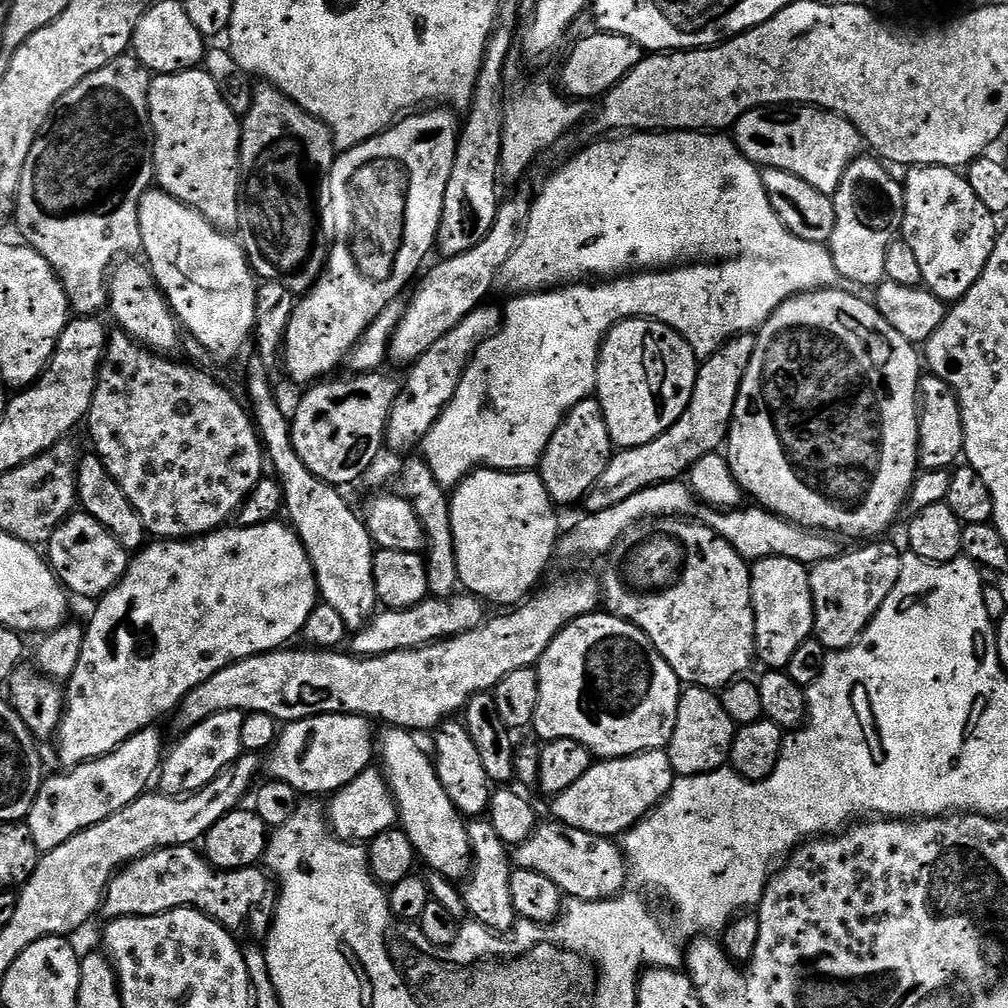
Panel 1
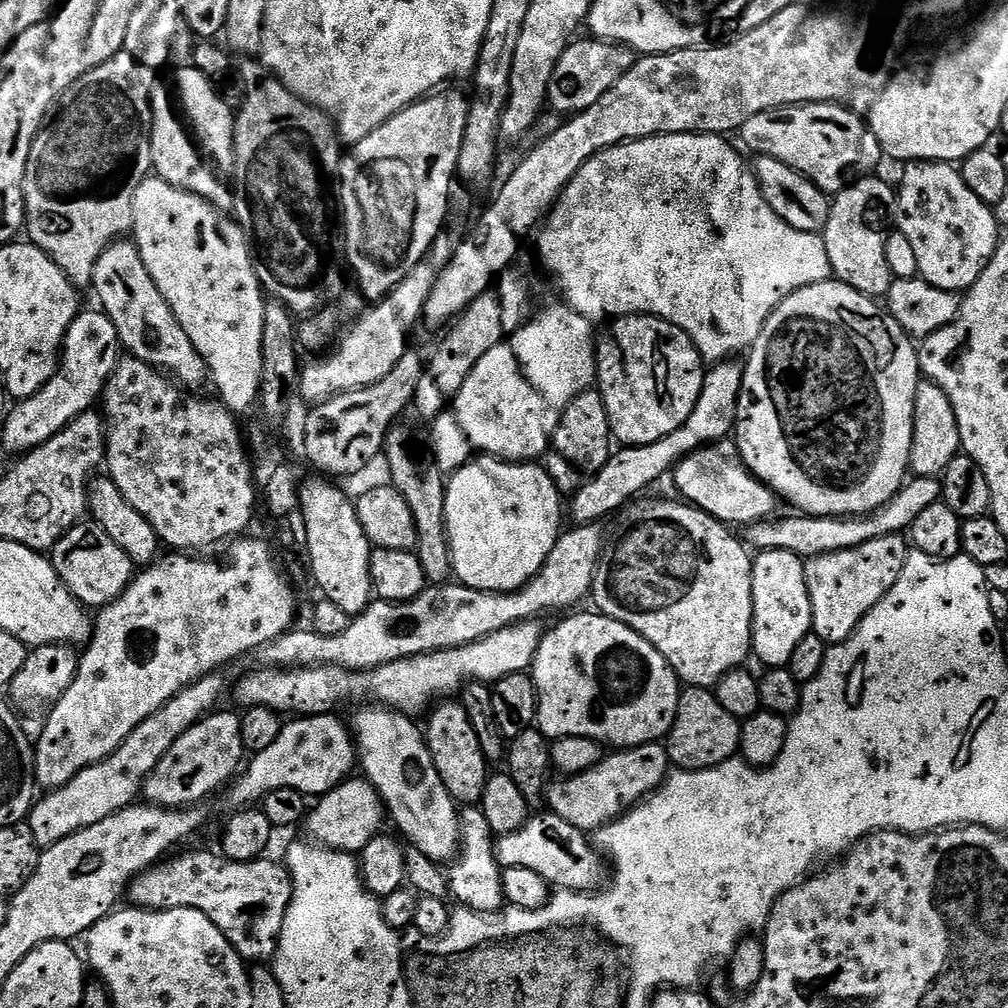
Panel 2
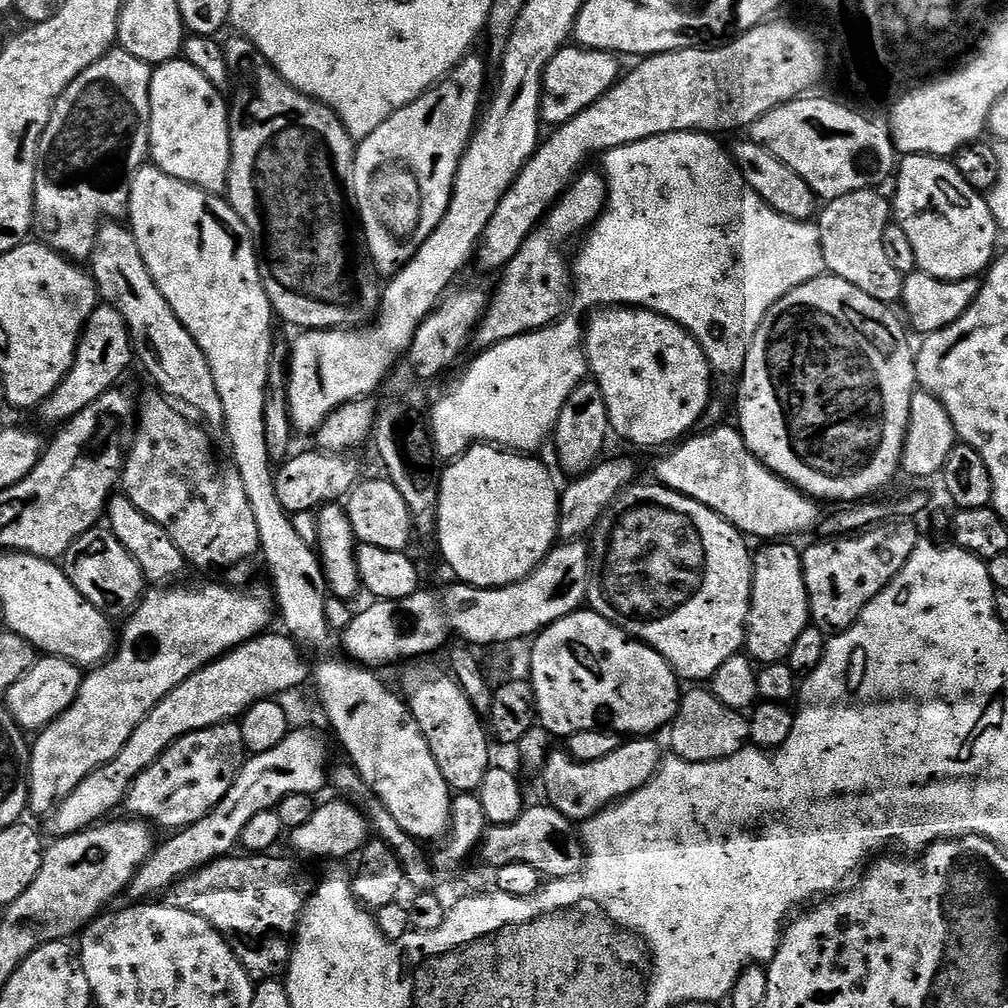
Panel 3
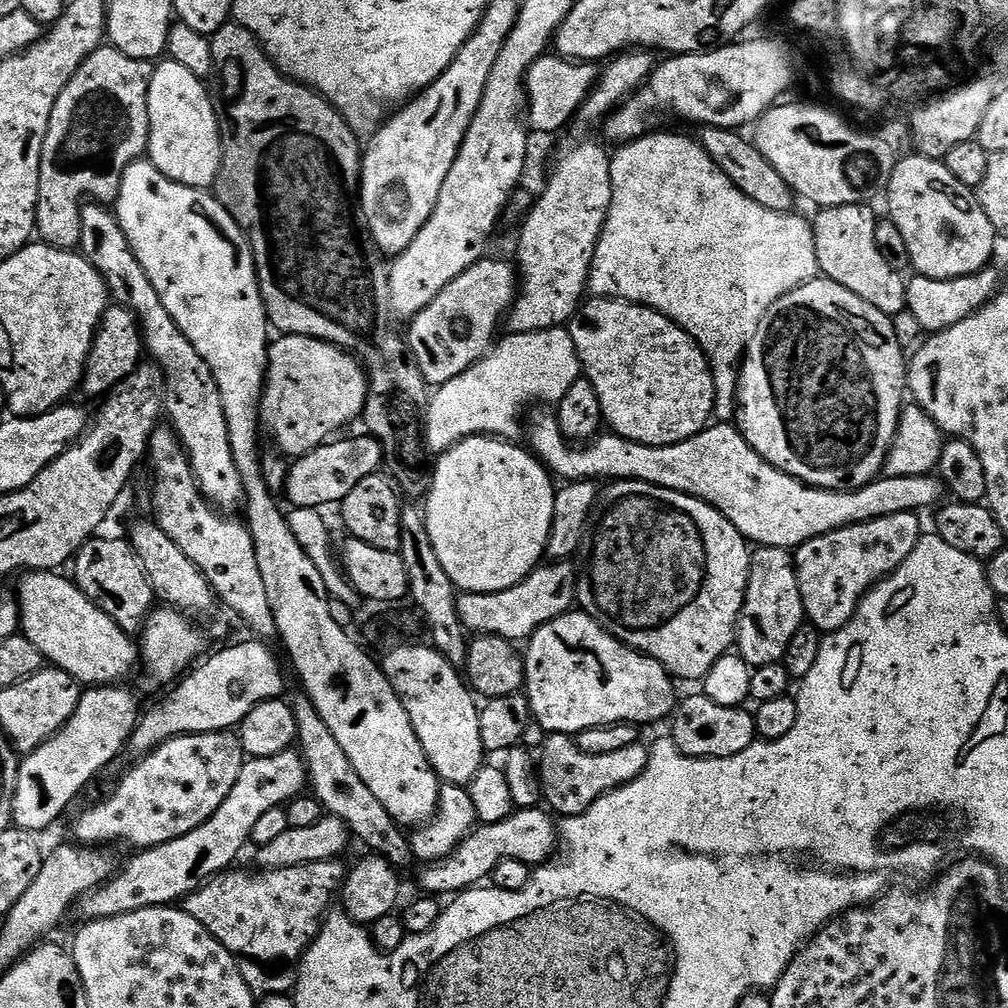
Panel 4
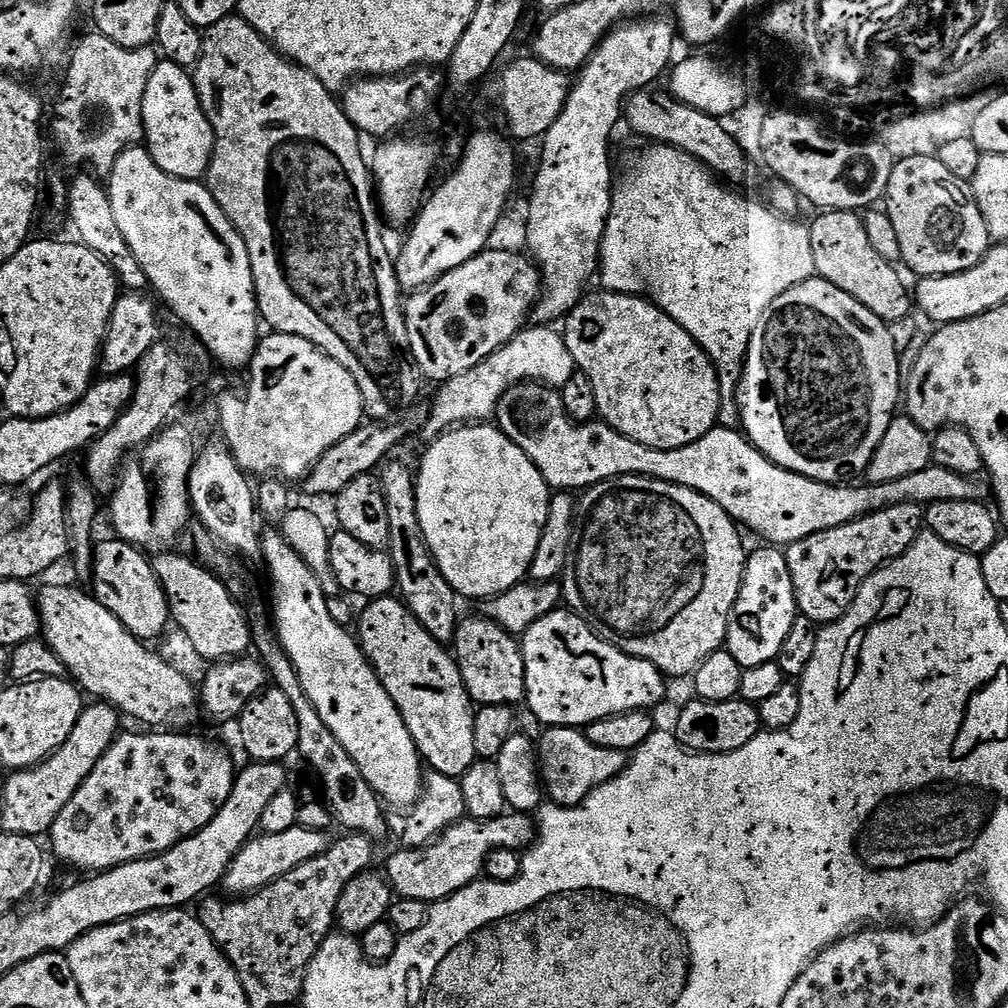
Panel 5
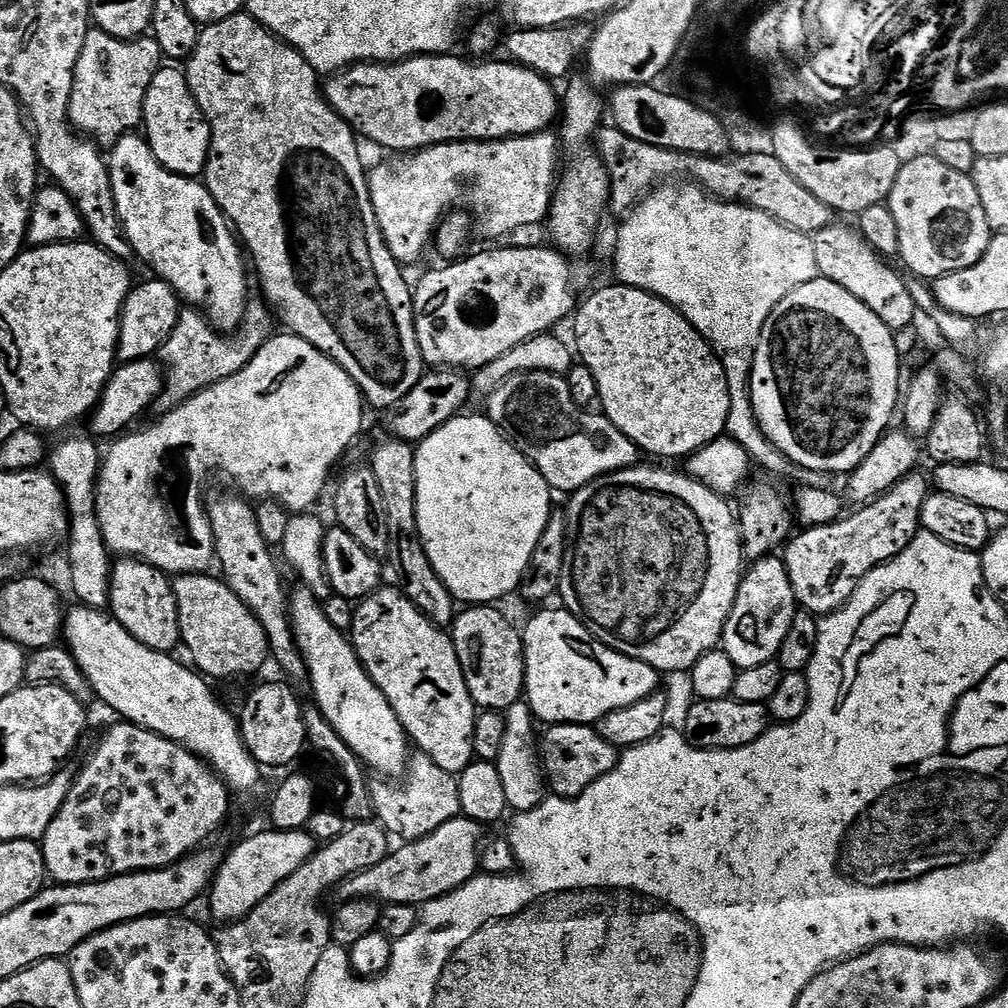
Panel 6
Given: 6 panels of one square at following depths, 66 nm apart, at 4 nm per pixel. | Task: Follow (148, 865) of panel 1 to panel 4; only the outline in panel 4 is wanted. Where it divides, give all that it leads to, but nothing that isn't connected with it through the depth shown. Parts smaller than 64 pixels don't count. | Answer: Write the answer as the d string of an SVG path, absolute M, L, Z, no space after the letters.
M335 859L323 860L322 862L306 862L305 864L290 866L289 868L255 870L256 872L236 872L237 870L221 872L213 880L201 886L197 892L191 892L189 896L184 897L182 910L186 914L190 914L190 918L198 918L198 922L202 922L202 926L206 926L206 930L210 930L210 934L214 934L214 938L218 938L218 942L222 942L222 946L226 946L226 950L230 950L230 954L235 956L237 961L243 962L240 964L240 973L246 982L246 986L250 986L253 996L257 998L263 998L265 996L286 996L295 989L298 965L304 958L304 952L316 941L316 936L320 933L320 928L324 924L330 909L333 907L332 895L335 892L337 895L343 889L346 868L345 865L342 866L340 863L341 861L339 859Z

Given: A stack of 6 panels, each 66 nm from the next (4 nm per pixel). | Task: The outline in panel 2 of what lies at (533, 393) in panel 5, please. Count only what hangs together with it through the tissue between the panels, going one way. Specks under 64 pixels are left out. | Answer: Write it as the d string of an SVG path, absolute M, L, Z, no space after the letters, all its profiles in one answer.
M731 439L707 444L680 461L674 469L676 488L687 503L700 508L715 520L729 526L747 526L767 520L778 505L778 497L752 471L744 465L744 459Z

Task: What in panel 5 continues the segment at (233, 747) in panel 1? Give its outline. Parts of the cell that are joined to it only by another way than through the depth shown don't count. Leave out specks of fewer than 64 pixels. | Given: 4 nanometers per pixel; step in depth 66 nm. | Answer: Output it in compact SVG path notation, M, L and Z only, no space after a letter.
M152 730L149 732L152 732L149 736L119 735L102 759L96 763L94 770L85 778L82 786L74 794L74 798L70 798L70 802L66 802L62 814L58 814L58 818L52 824L50 833L50 839L52 839L52 848L50 844L51 855L53 852L62 863L69 864L72 868L81 868L84 871L81 873L84 874L108 872L126 862L134 862L147 856L158 856L174 846L178 846L183 840L201 832L215 818L221 806L230 798L232 788L236 785L238 768L237 765L232 765L231 754L226 749L219 748L218 745L211 744L208 740L203 740L200 736L171 736L168 730Z

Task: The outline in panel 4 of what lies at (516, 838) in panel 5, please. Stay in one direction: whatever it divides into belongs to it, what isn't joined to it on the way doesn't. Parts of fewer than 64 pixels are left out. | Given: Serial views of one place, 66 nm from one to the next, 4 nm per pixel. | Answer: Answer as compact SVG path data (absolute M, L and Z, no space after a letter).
M543 807L522 808L513 811L500 822L481 823L448 855L447 859L425 865L420 874L420 884L423 887L421 889L432 896L458 894L491 877L494 866L503 860L517 860L526 862L529 866L543 866L553 859L557 848L557 821Z

